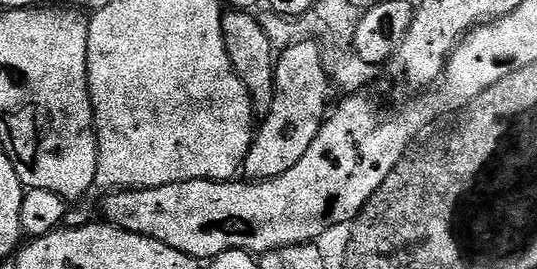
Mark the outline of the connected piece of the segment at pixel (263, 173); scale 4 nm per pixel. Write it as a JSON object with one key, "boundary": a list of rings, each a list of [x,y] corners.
{"boundary":[[[318,41],[296,43],[277,54],[274,67],[275,98],[272,109],[260,121],[254,134],[254,142],[244,162],[244,173],[255,181],[272,179],[292,171],[308,147],[316,139],[320,127],[326,122],[332,82],[321,63],[322,45]]]}

